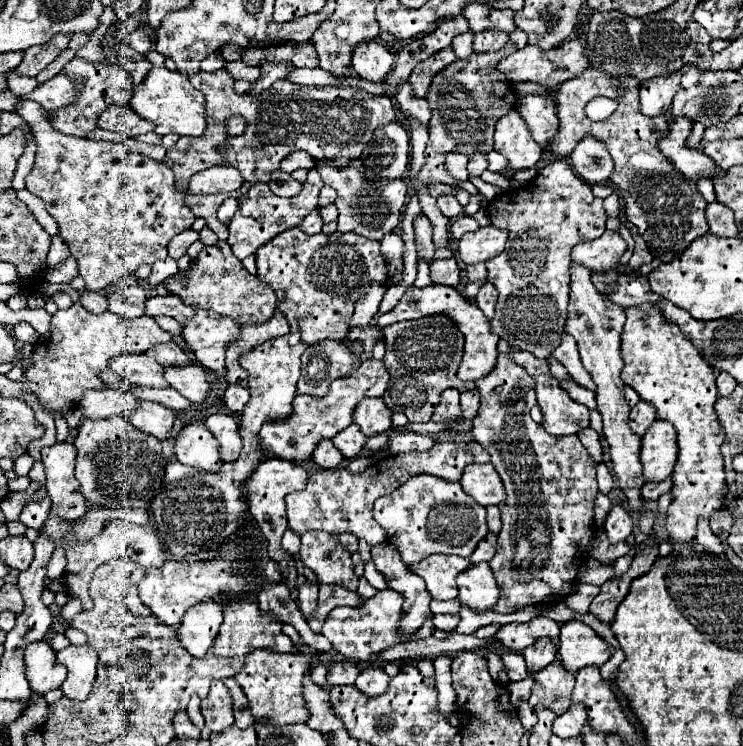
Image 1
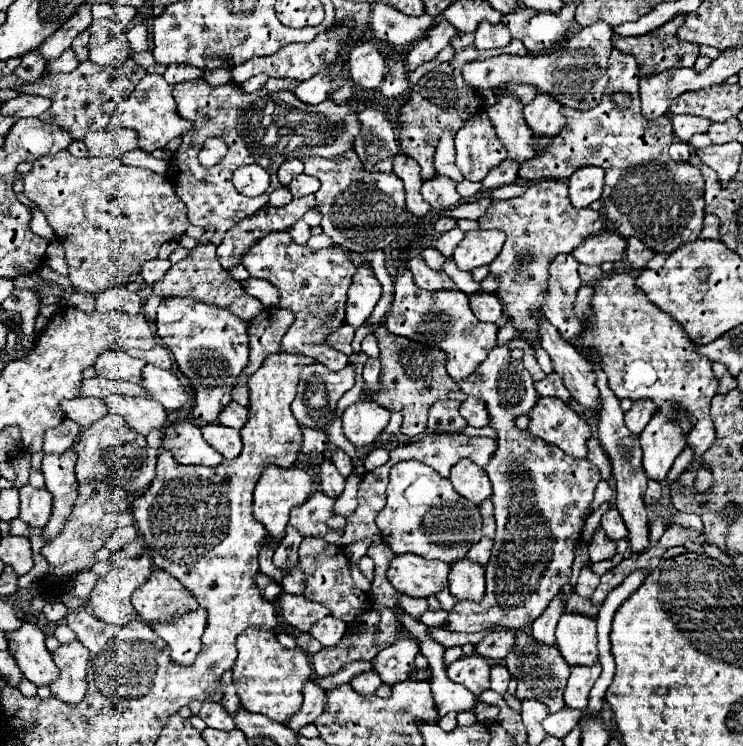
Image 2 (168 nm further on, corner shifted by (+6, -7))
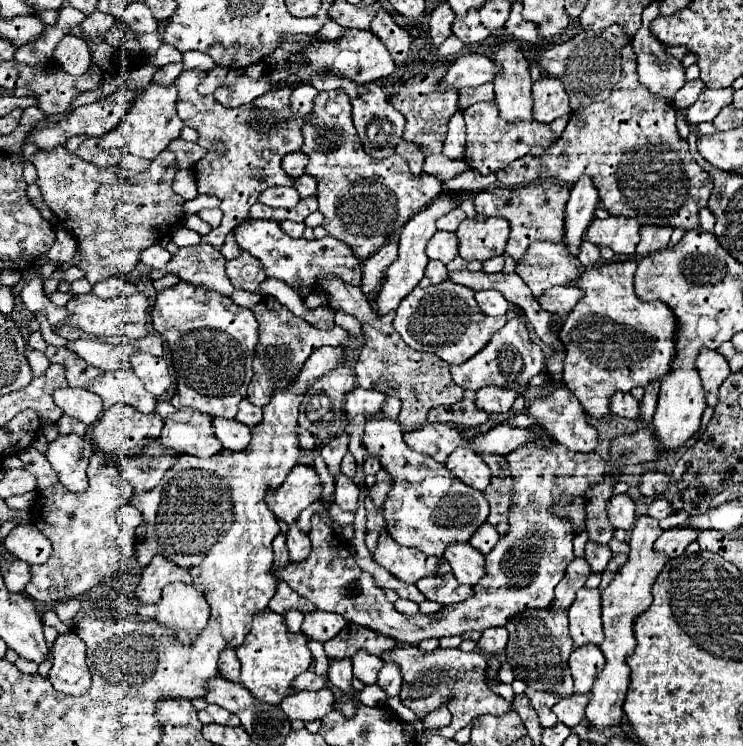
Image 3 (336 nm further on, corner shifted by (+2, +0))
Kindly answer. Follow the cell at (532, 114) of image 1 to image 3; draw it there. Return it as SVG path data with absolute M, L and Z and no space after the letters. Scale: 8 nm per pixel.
M541 76L541 80L533 84L533 100L533 118L543 124L549 124L555 118L567 116L571 112L569 96L563 84L551 76Z

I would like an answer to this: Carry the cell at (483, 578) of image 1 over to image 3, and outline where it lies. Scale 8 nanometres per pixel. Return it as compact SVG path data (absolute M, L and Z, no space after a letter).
M449 544L445 550L445 560L453 568L453 576L459 584L475 586L485 574L485 556L475 552L471 544Z

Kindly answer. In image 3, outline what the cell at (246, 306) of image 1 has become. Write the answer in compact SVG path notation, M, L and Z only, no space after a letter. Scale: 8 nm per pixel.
M195 244L195 246L187 246L187 248L181 248L177 254L173 254L171 262L165 266L165 270L155 270L151 272L153 280L159 280L167 274L175 274L179 276L183 282L187 284L193 284L193 286L205 286L209 290L215 290L219 294L225 294L225 296L231 296L231 300L239 306L245 306L245 308L253 308L255 304L259 304L261 296L255 294L255 292L247 292L247 290L241 290L241 288L235 288L231 284L231 280L227 278L227 272L225 272L225 258L219 250L215 250L211 244Z

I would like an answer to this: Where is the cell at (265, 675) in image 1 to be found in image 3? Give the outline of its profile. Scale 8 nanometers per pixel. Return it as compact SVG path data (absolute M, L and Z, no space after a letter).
M263 610L253 620L253 628L245 642L237 648L237 658L241 662L241 682L259 700L267 704L281 704L283 698L295 694L293 680L305 672L313 658L307 648L307 638L303 634L291 634L285 626L285 618L273 610Z

